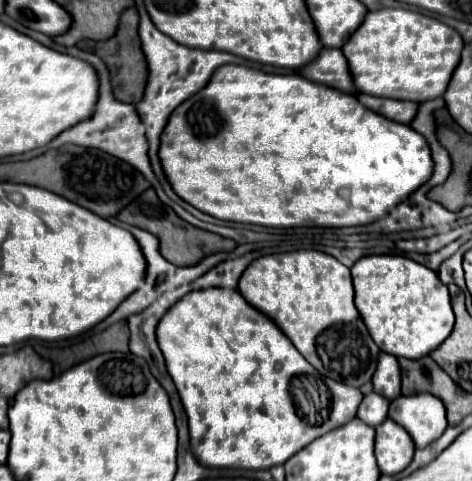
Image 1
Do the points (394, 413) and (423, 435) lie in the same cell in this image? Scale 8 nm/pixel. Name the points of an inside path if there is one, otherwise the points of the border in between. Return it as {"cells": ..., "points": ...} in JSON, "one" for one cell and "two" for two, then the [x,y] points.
{"cells":"one","points":[[409,419]]}

